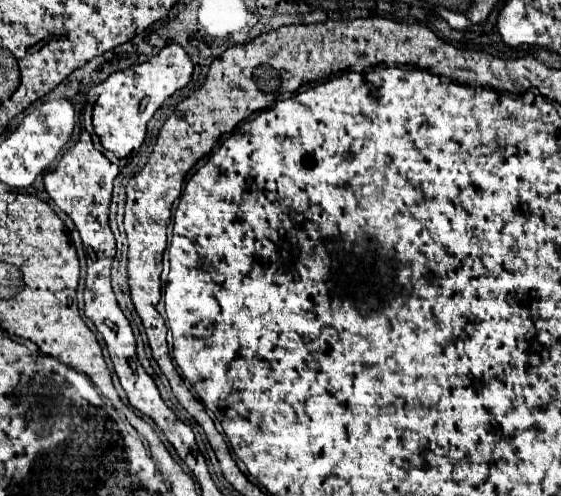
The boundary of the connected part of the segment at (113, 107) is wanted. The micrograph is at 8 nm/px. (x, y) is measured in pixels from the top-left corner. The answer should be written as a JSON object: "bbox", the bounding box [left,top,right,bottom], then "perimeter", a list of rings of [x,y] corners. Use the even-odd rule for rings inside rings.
{"bbox":[89,44,193,160],"perimeter":[[[169,44],[151,60],[115,72],[105,82],[97,84],[89,96],[97,96],[93,104],[93,130],[99,136],[105,152],[117,160],[125,160],[127,156],[135,154],[145,140],[147,122],[173,92],[191,80],[191,74],[193,64],[185,50],[179,44]]]}

